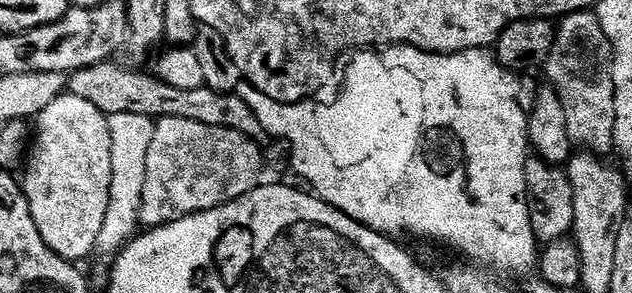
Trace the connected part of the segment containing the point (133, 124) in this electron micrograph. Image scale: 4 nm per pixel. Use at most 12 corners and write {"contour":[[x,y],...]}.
{"contour":[[109,114],[110,208],[95,253],[111,259],[138,233],[156,122]]}

